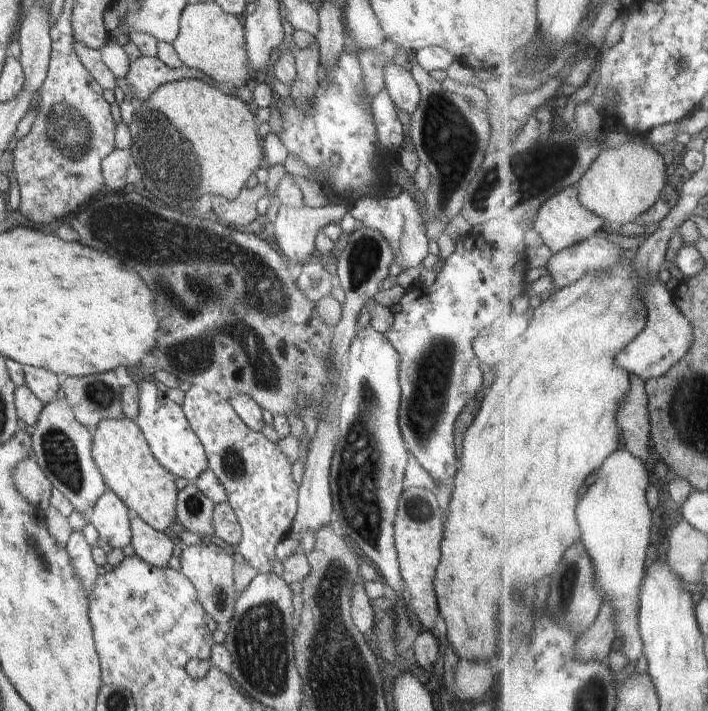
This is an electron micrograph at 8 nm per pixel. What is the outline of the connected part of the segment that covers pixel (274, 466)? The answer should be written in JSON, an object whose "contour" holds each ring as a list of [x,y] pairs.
{"contour":[[[192,385],[185,392],[182,406],[184,414],[198,440],[202,443],[206,453],[209,469],[214,472],[222,483],[227,494],[227,502],[238,517],[241,526],[241,540],[232,551],[238,559],[248,563],[258,570],[260,574],[274,573],[275,550],[288,530],[297,513],[298,483],[292,476],[292,463],[294,457],[285,454],[280,444],[268,440],[262,432],[256,432],[242,422],[236,411],[227,400],[219,397],[205,388]]]}

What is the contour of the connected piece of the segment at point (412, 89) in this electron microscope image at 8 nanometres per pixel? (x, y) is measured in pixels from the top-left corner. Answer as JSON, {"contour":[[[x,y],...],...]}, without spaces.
{"contour":[[[394,63],[388,64],[384,68],[384,78],[386,90],[396,108],[411,115],[420,102],[420,88],[414,82],[411,72]]]}

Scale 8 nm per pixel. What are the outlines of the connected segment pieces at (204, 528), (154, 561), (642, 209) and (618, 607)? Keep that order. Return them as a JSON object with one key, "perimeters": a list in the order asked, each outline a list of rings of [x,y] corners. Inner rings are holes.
{"perimeters":[[[[191,483],[177,492],[176,512],[180,524],[205,540],[215,539],[214,507],[214,502]]],[[[131,515],[131,544],[134,552],[150,566],[168,567],[172,556],[172,542],[166,534],[150,528],[138,515]]],[[[645,137],[636,140],[626,146],[604,149],[578,185],[582,204],[609,223],[638,222],[640,216],[664,198],[664,188],[668,186],[671,168],[666,165],[664,155]]],[[[618,449],[597,471],[596,484],[586,492],[578,505],[578,520],[583,530],[583,540],[594,558],[598,570],[598,584],[602,586],[605,602],[614,606],[618,633],[623,639],[623,651],[629,661],[640,660],[645,654],[641,633],[641,594],[646,560],[650,552],[654,512],[648,504],[648,488],[652,475],[638,455],[630,450]]]]}

